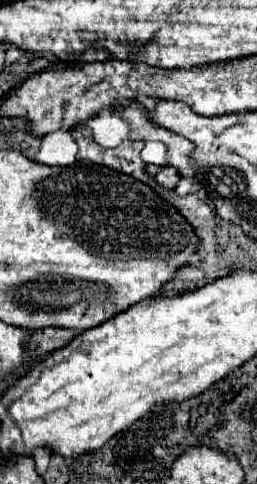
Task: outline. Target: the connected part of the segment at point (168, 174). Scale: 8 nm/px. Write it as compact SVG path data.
M145 165L145 171L149 173L149 175L153 175L155 177L155 181L161 185L161 187L165 187L165 189L173 189L175 185L177 185L177 181L181 179L179 177L179 173L177 173L177 169L175 167L157 167L157 165Z

